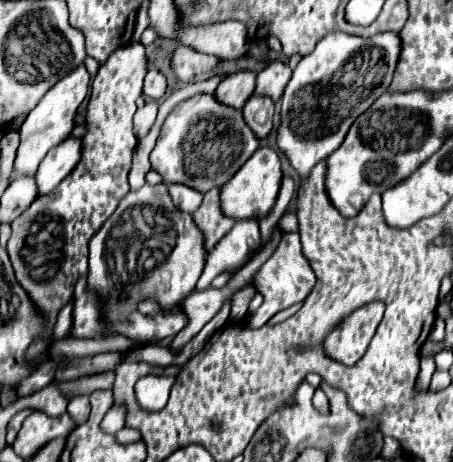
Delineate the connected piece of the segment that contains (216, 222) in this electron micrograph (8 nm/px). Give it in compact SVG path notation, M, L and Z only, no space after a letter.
M212 188L210 192L206 192L204 194L204 202L192 214L194 222L198 224L198 228L204 230L206 250L212 250L214 244L236 224L232 218L222 214L220 198L218 196L220 196L220 188Z

